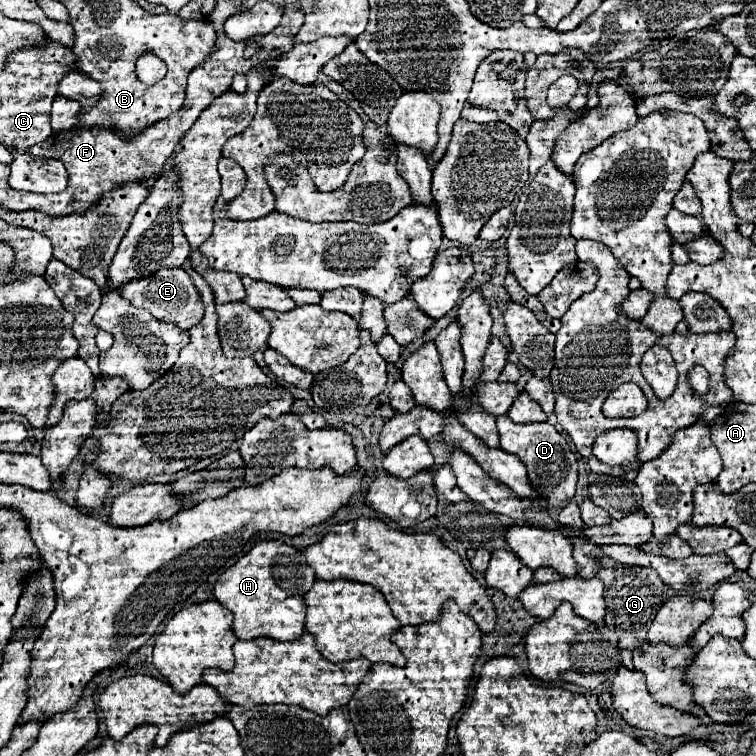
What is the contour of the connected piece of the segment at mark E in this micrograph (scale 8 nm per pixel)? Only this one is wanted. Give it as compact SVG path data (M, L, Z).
M182 267L160 269L150 277L132 279L132 281L120 285L118 291L130 305L134 305L138 309L148 309L154 315L154 319L158 319L162 323L174 323L176 327L180 327L184 331L198 325L204 317L204 303L198 295L198 289L194 287L190 275Z

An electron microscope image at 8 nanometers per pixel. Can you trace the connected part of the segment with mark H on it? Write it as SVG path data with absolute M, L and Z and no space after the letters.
M260 539L218 577L214 597L234 613L234 633L238 639L270 637L288 641L304 631L306 605L302 597L312 589L314 581L316 575L308 567L302 551L280 539Z

